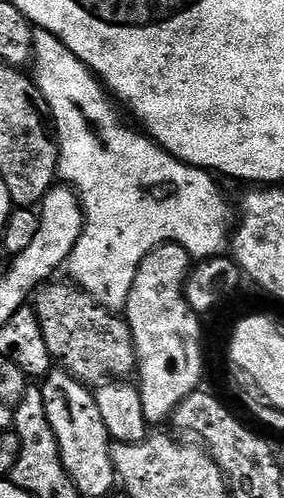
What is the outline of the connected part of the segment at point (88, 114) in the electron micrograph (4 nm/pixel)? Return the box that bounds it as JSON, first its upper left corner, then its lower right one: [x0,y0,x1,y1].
[31,28,233,310]

